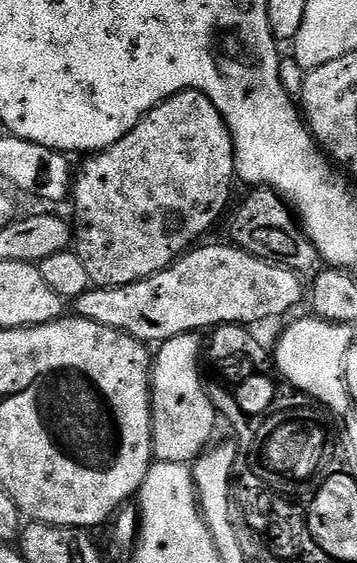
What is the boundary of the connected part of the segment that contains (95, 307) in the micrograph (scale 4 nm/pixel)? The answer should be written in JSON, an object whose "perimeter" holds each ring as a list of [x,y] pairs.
{"perimeter":[[[223,243],[208,244],[205,248],[193,247],[169,268],[142,282],[130,282],[117,288],[89,287],[87,292],[78,294],[78,298],[71,301],[71,311],[90,322],[98,322],[102,326],[110,326],[114,330],[130,334],[135,340],[163,342],[173,340],[178,334],[200,334],[203,333],[203,328],[211,330],[222,324],[256,326],[259,320],[286,315],[303,296],[305,299],[306,284],[299,272],[293,272],[283,263],[252,256],[231,243]]]}

